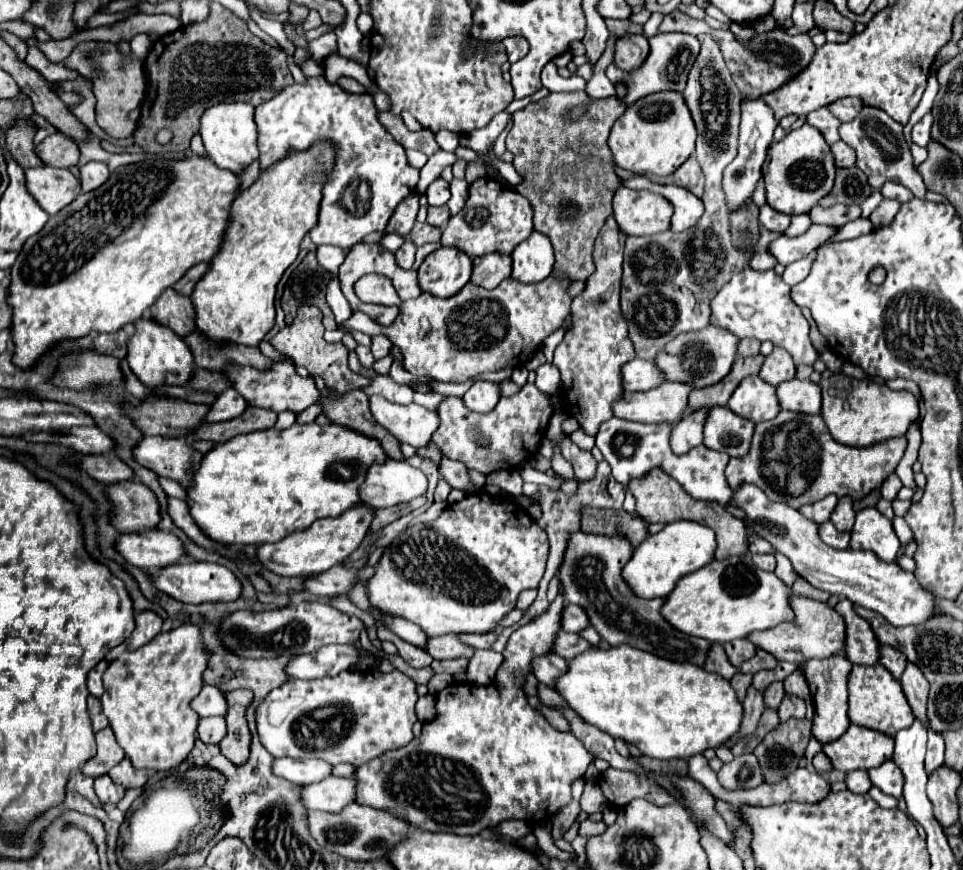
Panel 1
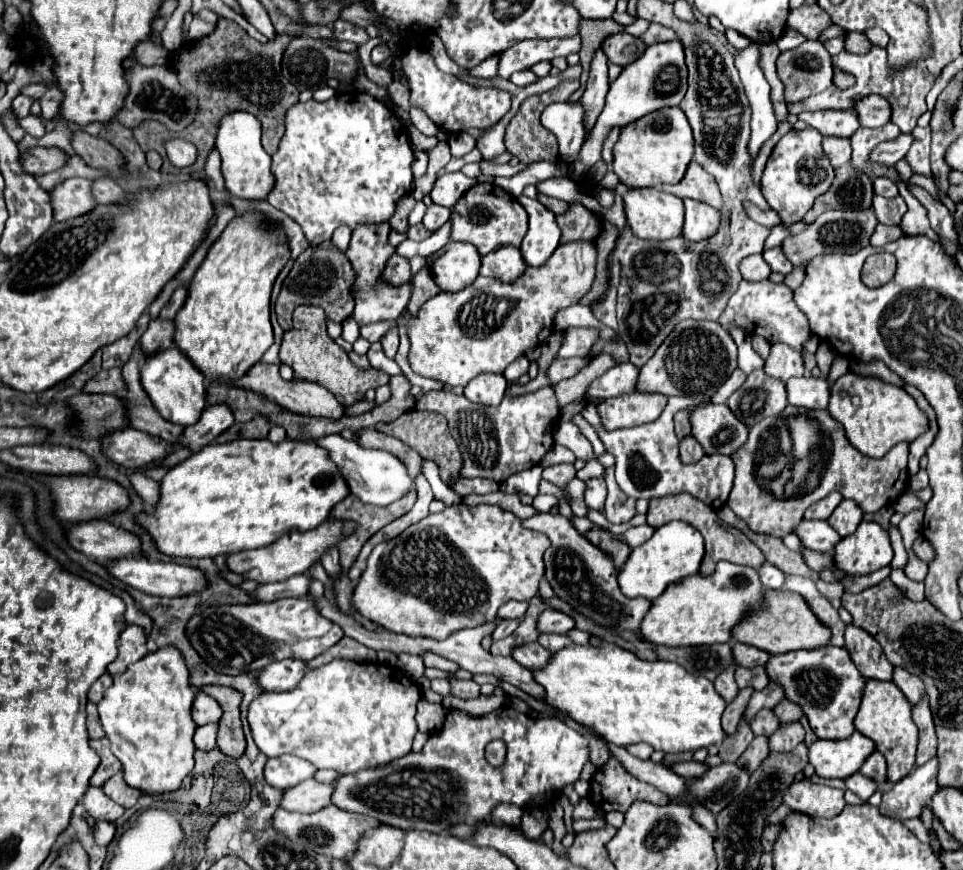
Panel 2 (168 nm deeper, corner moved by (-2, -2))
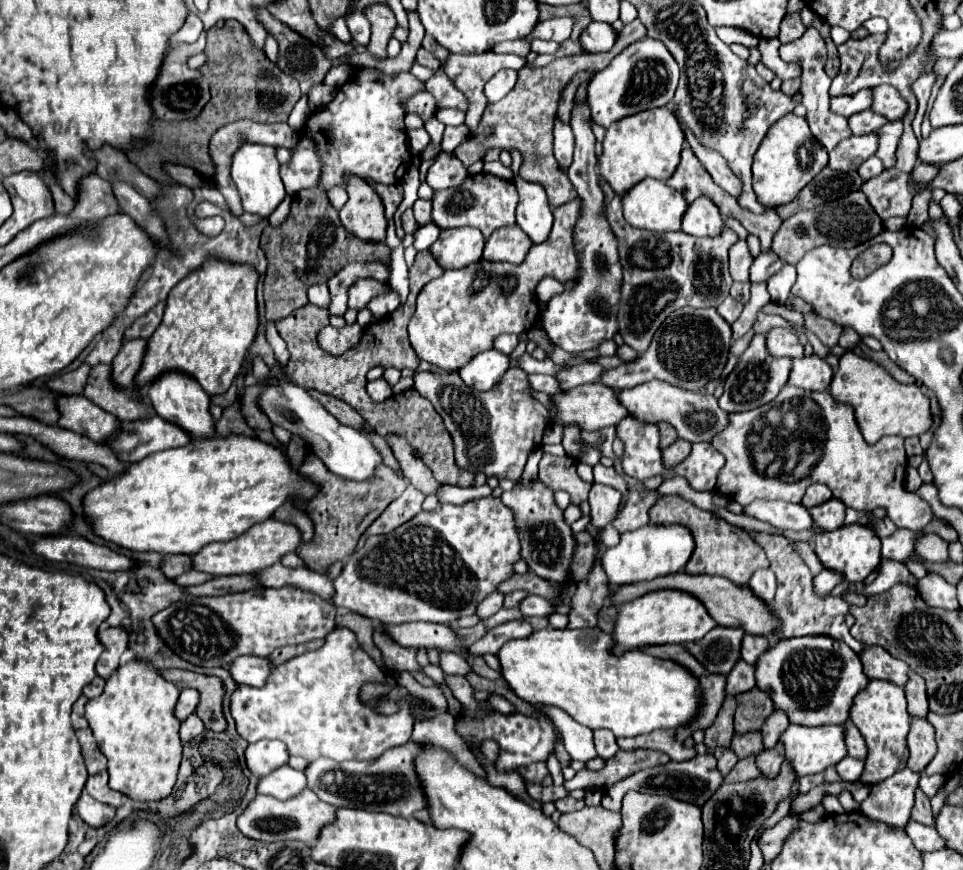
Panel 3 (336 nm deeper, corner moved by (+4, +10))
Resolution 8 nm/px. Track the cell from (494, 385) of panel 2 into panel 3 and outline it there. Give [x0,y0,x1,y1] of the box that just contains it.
[460,350,508,392]

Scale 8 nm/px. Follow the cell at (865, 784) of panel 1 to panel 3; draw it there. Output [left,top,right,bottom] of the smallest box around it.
[836,756,864,784]

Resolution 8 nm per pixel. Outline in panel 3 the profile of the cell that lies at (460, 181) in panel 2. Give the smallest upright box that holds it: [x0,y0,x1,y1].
[426,152,468,192]

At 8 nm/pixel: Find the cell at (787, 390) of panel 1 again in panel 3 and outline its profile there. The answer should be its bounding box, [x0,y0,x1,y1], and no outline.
[788,354,832,392]

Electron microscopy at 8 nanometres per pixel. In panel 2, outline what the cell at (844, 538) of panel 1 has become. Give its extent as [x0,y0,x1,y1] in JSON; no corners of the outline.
[792,520,840,552]

